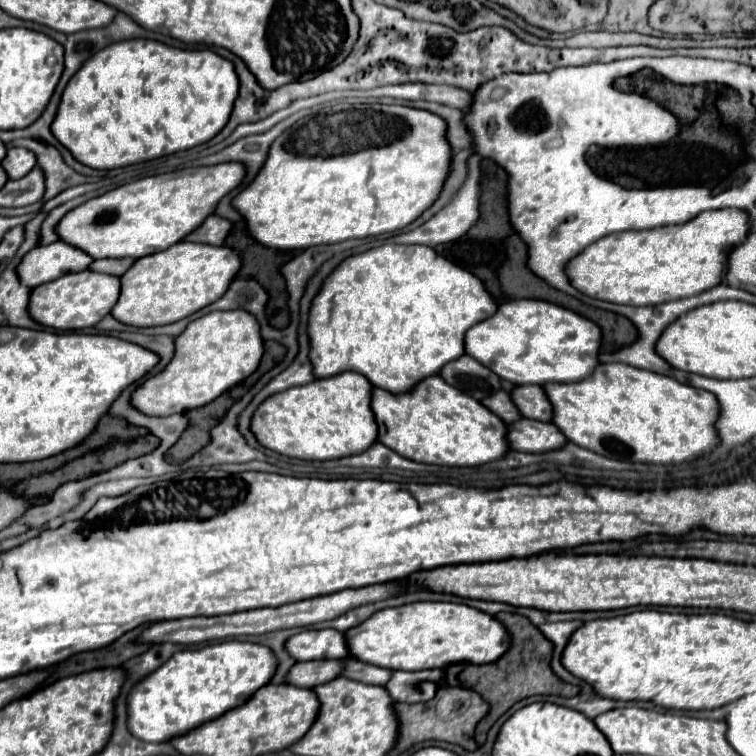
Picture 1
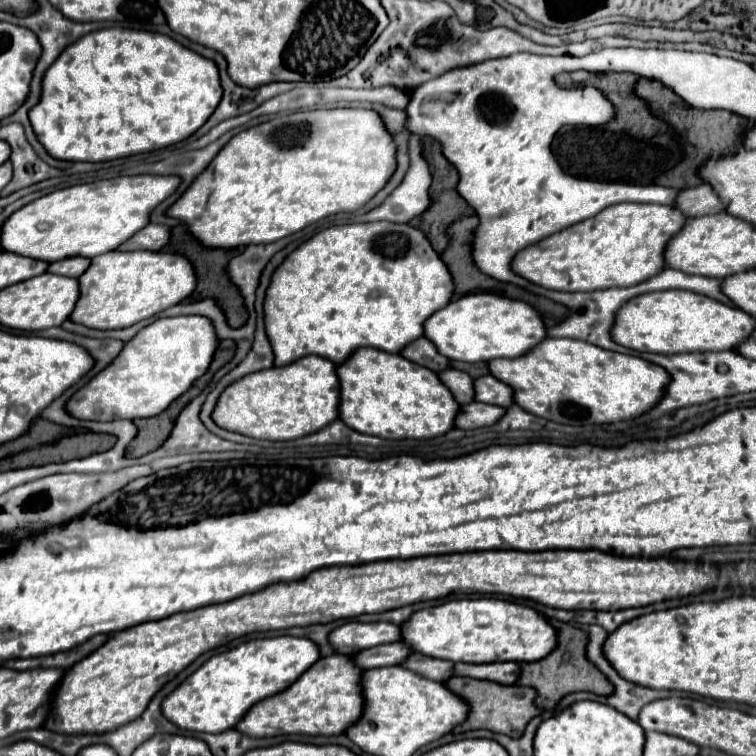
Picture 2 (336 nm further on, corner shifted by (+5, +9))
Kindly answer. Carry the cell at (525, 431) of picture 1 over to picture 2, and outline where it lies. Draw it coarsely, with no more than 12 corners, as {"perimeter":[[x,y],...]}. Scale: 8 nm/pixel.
{"perimeter":[[469,402],[459,408],[455,428],[491,426],[501,406]]}

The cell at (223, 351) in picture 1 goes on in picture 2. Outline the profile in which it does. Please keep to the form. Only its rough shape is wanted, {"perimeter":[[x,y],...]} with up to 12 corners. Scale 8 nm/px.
{"perimeter":[[205,316],[159,318],[67,400],[73,418],[151,418],[205,374]]}

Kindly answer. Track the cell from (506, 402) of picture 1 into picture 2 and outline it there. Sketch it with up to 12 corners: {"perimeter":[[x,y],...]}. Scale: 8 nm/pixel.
{"perimeter":[[449,368],[439,380],[457,404],[473,402],[473,380],[467,372]]}

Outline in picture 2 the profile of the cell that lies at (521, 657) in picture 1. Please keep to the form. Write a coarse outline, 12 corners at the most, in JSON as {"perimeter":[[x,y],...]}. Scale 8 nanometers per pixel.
{"perimeter":[[551,620],[559,646],[521,664],[517,684],[551,710],[571,692],[611,696],[613,684],[587,658],[589,636]]}

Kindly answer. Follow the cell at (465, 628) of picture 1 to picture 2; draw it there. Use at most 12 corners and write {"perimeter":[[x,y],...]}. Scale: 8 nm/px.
{"perimeter":[[451,600],[403,642],[451,662],[535,662],[557,630],[531,606]]}

